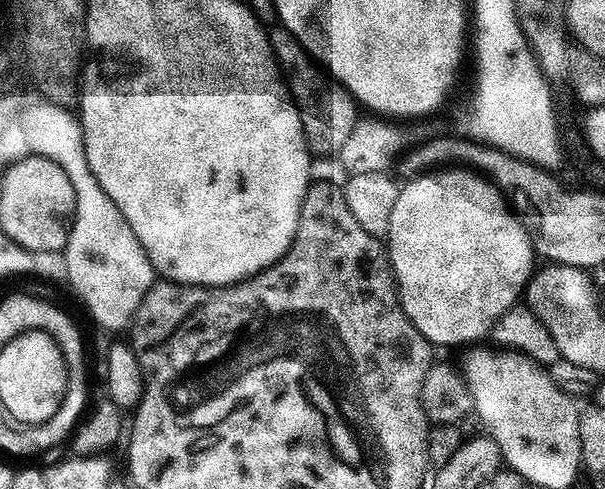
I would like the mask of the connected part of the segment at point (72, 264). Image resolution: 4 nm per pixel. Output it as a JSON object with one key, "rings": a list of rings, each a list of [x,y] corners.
{"rings":[[[47,101],[44,107],[25,115],[25,131],[29,131],[29,143],[37,147],[37,155],[55,161],[67,173],[71,189],[75,189],[77,208],[64,250],[68,285],[73,286],[74,293],[99,326],[109,331],[121,331],[124,327],[126,330],[136,319],[145,294],[153,288],[155,272],[143,245],[139,245],[139,237],[131,233],[127,217],[119,213],[115,201],[103,193],[89,171],[80,118],[72,110]]]}

